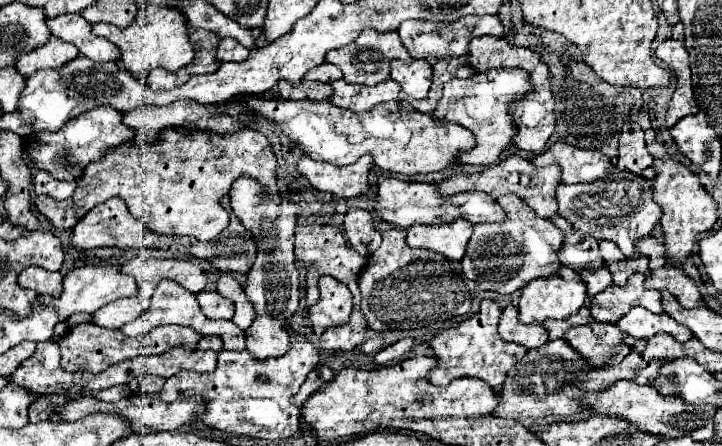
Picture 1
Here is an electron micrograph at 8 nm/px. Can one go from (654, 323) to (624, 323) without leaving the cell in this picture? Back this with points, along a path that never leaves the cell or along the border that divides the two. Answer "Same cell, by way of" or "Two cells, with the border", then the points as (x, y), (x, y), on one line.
Same cell, by way of (652, 320), (645, 326)

